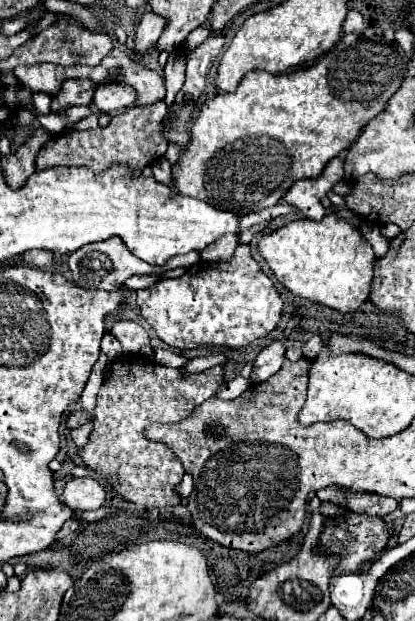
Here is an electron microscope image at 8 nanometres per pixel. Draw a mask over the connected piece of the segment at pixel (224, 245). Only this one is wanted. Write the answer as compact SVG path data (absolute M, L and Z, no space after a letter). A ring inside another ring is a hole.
M225 234L219 242L209 244L209 248L205 248L205 252L201 252L201 258L207 262L223 262L229 260L237 248L237 236L235 234Z

